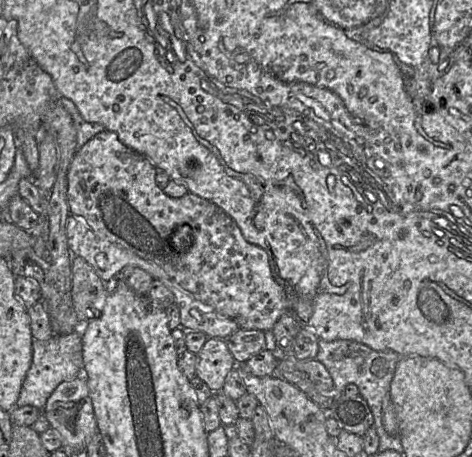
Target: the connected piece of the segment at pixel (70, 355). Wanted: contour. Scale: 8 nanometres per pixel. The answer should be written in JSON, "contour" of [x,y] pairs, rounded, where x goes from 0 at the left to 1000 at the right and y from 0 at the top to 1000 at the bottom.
{"contour":[[[178,716],[148,731],[112,733],[106,742],[68,742],[68,794],[49,834],[34,891],[72,888],[91,904],[100,873],[127,838],[176,821],[174,735]]]}

